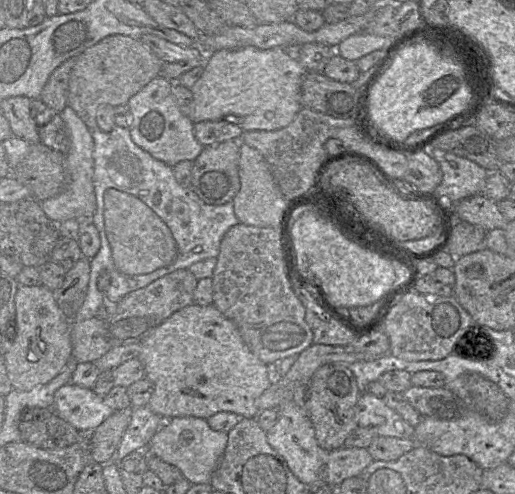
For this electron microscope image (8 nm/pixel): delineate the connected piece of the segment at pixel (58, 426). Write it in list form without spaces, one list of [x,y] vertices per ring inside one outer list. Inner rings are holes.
[[[26,408],[19,418],[20,440],[37,448],[61,449],[80,439],[80,431],[60,418],[53,409]]]

